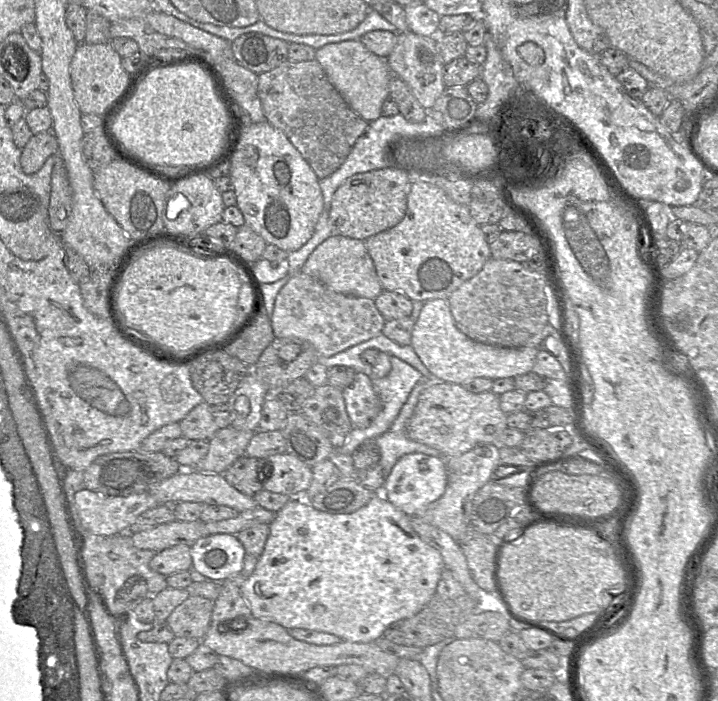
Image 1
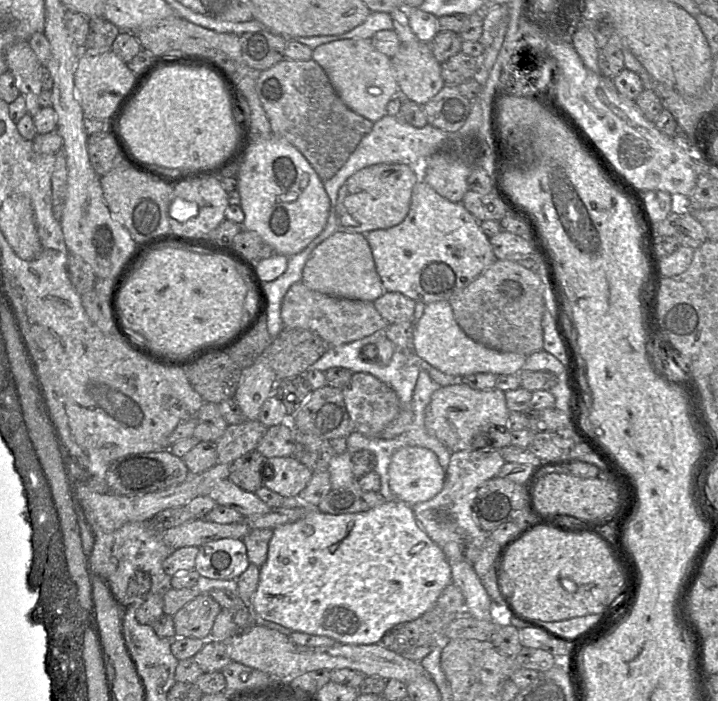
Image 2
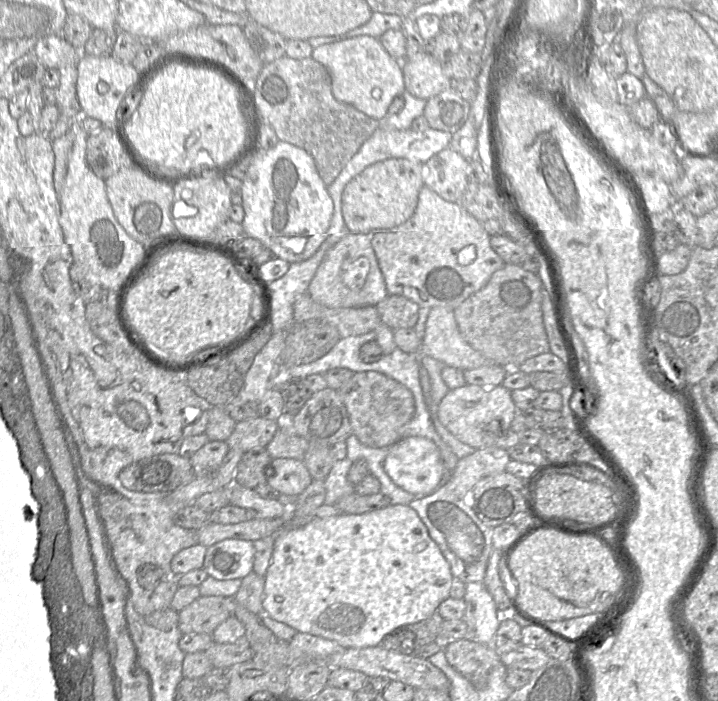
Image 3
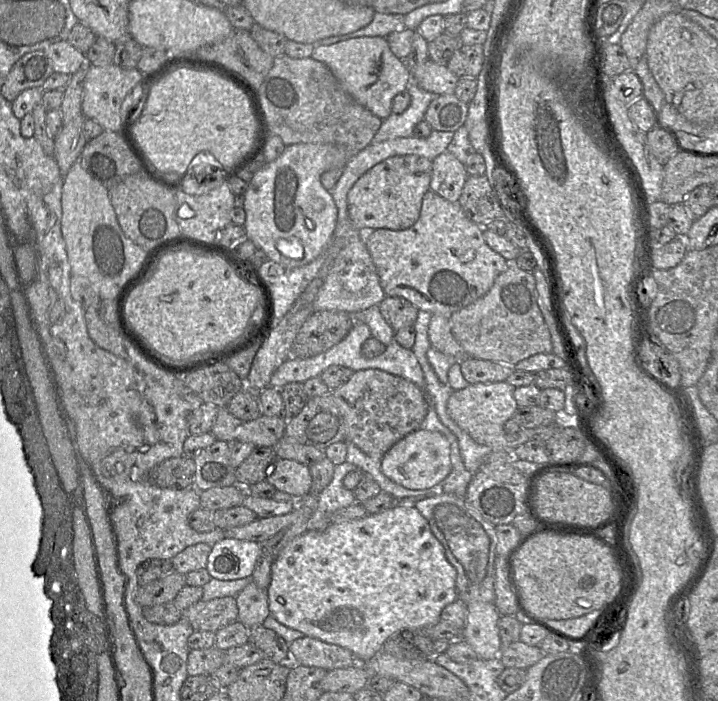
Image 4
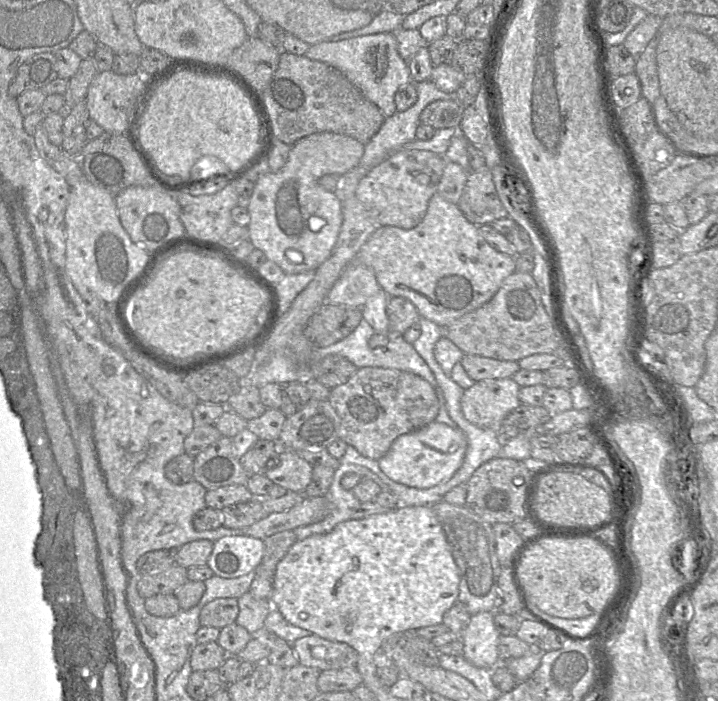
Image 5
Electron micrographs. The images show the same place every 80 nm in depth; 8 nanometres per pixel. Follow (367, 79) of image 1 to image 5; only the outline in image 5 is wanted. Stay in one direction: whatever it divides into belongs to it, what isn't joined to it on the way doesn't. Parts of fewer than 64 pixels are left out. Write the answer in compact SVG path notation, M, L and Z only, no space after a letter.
M377 33L338 42L320 42L311 45L305 56L341 71L386 117L397 112L394 99L396 92L412 81L408 62L398 52L395 33Z

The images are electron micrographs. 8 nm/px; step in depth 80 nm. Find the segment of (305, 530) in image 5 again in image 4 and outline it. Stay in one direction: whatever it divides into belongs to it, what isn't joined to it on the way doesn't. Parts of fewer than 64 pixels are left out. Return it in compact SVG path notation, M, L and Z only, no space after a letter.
M347 461L335 465L331 482L318 494L318 506L307 523L307 531L324 530L331 524L331 515L335 511L356 503L354 492L343 485L343 478L357 469Z

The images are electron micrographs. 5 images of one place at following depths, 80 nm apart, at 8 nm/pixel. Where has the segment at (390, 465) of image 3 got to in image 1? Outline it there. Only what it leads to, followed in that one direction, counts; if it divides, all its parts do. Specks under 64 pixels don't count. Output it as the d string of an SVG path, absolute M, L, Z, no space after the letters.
M411 453L402 456L396 462L389 475L386 476L381 494L408 516L417 516L444 494L446 485L445 458Z

